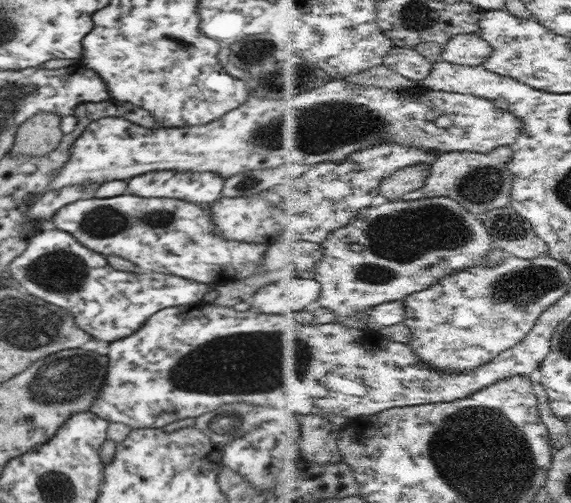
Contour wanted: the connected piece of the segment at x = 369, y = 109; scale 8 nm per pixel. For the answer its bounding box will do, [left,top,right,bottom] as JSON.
[50,78,524,191]

